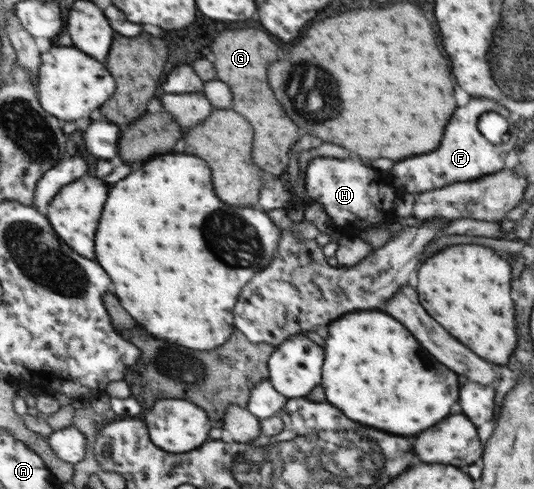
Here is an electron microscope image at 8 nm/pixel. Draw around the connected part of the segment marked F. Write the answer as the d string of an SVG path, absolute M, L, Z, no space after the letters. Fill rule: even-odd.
M471 98L465 106L455 110L455 118L447 122L447 134L443 134L443 146L439 150L433 150L431 154L419 154L407 160L399 160L391 166L390 173L394 178L395 186L400 186L404 192L416 195L420 192L438 189L456 182L474 181L476 178L493 174L503 168L505 154L515 146L518 134L509 126L509 138L503 144L491 146L479 132L477 132L477 118L483 112L497 112L505 114L507 108L499 106L493 100L487 98Z

